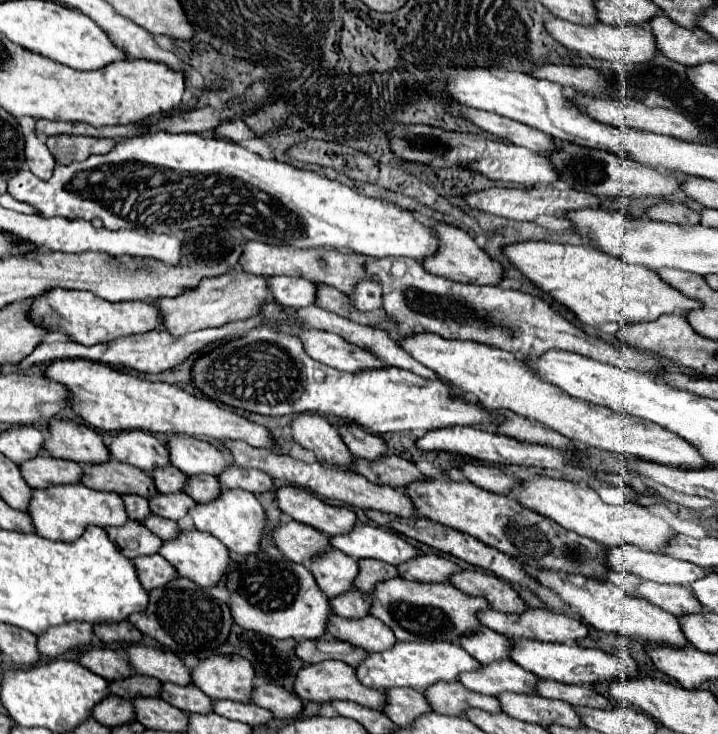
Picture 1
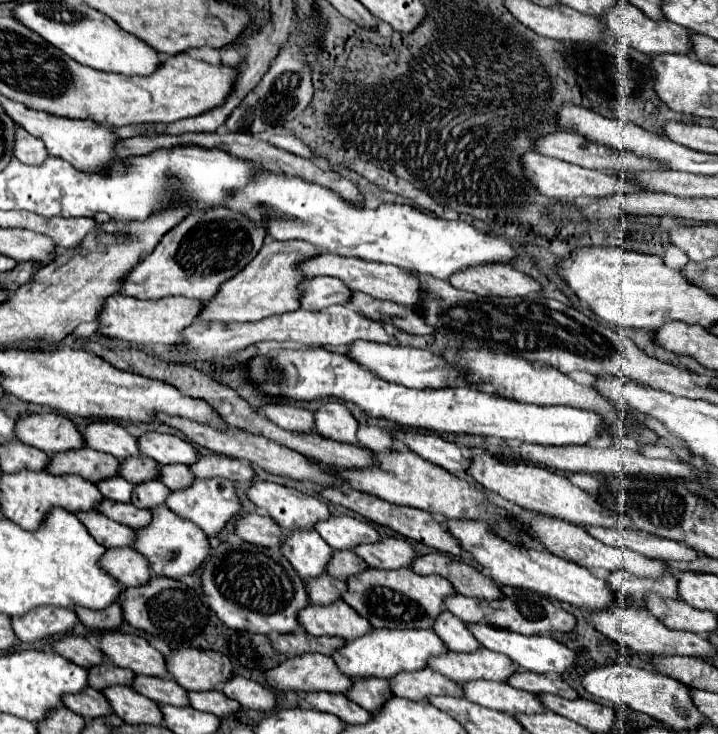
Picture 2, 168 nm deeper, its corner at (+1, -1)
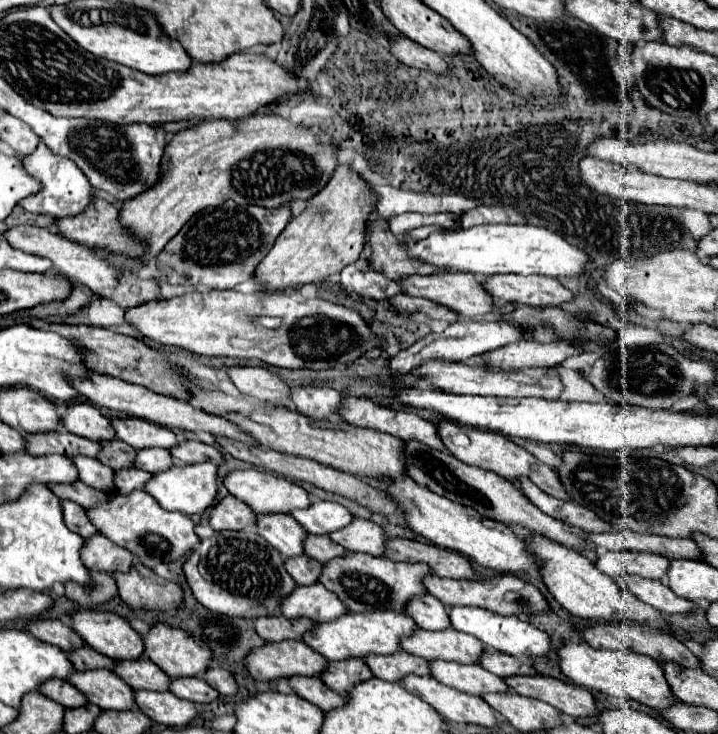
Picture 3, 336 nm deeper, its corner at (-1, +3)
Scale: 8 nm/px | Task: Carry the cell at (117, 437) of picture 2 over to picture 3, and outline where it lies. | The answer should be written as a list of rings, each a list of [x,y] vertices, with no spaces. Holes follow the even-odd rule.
[[[76,403],[70,405],[66,409],[66,415],[62,417],[62,425],[66,431],[80,435],[84,439],[90,441],[114,441],[116,439],[116,431],[110,423],[110,419],[106,419],[94,405],[90,403]]]

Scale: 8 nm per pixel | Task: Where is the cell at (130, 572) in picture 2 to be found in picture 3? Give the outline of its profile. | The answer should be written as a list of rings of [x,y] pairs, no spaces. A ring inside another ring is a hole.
[[[94,535],[86,539],[86,545],[82,549],[82,561],[90,571],[126,573],[130,571],[134,557],[130,555],[130,551],[118,547],[104,535]]]

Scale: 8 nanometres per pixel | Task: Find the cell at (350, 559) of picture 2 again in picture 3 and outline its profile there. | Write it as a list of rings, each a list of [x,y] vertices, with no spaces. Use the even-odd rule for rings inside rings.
[[[308,535],[304,549],[306,549],[306,555],[310,555],[312,559],[316,559],[320,563],[328,563],[328,561],[332,561],[336,557],[344,557],[348,553],[342,545],[334,543],[326,535]]]

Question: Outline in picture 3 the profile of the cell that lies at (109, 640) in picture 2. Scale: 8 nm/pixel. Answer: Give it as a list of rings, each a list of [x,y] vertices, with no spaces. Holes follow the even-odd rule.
[[[82,609],[74,613],[72,619],[76,633],[102,655],[118,661],[136,661],[144,657],[142,637],[116,613]]]

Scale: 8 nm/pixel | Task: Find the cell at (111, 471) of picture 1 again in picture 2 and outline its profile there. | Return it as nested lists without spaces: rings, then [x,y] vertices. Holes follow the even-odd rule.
[[[80,447],[80,449],[70,449],[70,451],[52,455],[46,471],[54,473],[54,475],[76,473],[76,475],[96,483],[100,479],[118,475],[118,459],[108,453],[94,451],[90,447]]]

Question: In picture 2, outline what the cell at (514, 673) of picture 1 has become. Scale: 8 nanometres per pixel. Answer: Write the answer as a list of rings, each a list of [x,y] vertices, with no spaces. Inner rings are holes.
[[[478,649],[472,653],[456,653],[446,651],[428,659],[428,667],[446,675],[448,679],[472,681],[472,679],[492,679],[492,681],[506,681],[512,671],[516,671],[516,663],[512,663],[506,655],[496,655],[488,649]]]

